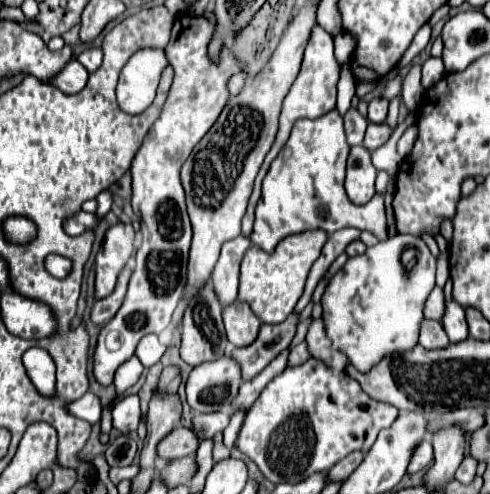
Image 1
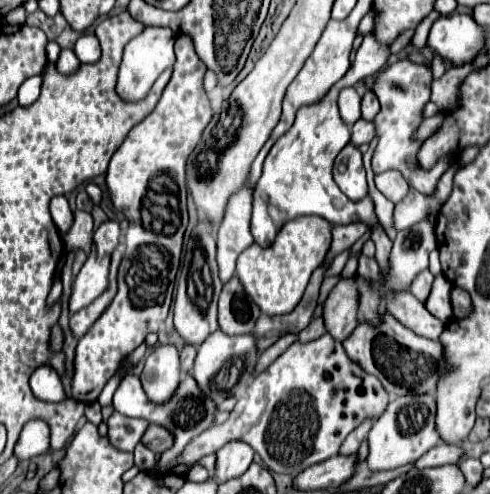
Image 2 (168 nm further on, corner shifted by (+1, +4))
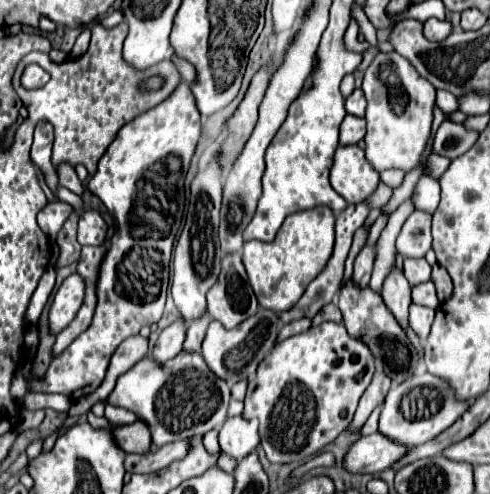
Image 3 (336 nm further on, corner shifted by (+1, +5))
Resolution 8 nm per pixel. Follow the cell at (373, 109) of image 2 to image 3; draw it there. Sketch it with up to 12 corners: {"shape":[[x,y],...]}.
{"shape":[[355,88],[345,98],[345,110],[353,116],[365,116],[365,96]]}

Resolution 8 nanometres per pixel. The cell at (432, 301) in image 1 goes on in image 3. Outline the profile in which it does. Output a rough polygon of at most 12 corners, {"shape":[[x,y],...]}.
{"shape":[[405,258],[403,272],[407,282],[429,280],[431,266],[425,258]]}

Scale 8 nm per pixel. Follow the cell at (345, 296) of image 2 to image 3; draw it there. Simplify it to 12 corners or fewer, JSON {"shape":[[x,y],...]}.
{"shape":[[375,244],[363,246],[355,258],[353,280],[369,286]]}

